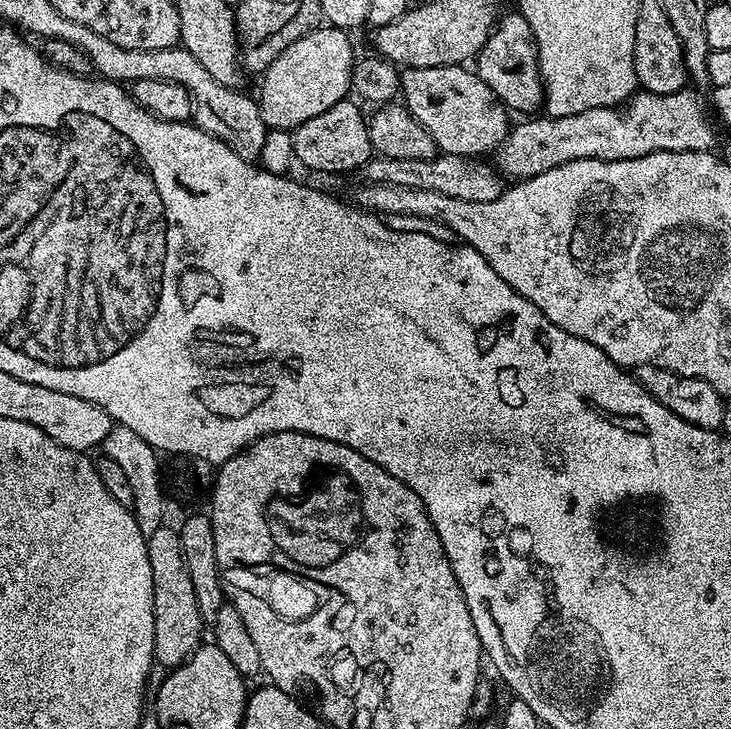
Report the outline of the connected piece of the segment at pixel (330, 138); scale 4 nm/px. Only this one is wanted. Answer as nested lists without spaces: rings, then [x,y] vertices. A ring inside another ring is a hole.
[[[352,98],[339,100],[330,110],[322,110],[315,118],[306,118],[292,132],[294,154],[297,161],[305,164],[312,172],[352,172],[363,169],[364,163],[371,160],[374,153],[366,112],[352,101]]]

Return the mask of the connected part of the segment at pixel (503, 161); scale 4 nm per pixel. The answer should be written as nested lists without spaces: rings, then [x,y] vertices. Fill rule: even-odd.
[[[640,90],[614,108],[582,110],[569,116],[540,115],[521,119],[524,121],[509,131],[494,153],[495,167],[505,177],[513,176],[513,181],[528,180],[571,160],[629,160],[655,152],[706,152],[713,147],[712,128],[704,121],[704,108],[691,90],[674,94]]]

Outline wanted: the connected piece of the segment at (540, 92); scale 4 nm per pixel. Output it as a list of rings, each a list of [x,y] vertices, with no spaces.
[[[506,16],[492,29],[487,42],[476,55],[474,71],[482,78],[482,82],[486,82],[486,86],[490,86],[490,90],[505,108],[513,113],[532,114],[537,111],[535,108],[539,109],[544,102],[544,81],[540,78],[538,46],[530,30],[530,22],[526,22],[524,16]]]

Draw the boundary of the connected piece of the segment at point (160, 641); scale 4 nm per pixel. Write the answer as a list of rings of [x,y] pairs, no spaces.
[[[161,526],[146,537],[154,584],[154,660],[164,670],[186,663],[200,647],[200,635],[206,632],[206,622],[198,610],[198,598],[194,598],[194,582],[190,582],[190,570],[186,570],[179,531],[168,527]]]

